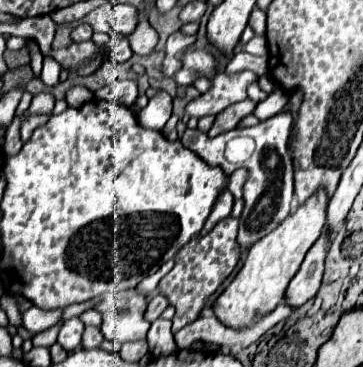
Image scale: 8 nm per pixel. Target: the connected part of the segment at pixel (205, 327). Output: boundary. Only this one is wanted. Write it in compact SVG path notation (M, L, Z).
M281 303L274 311L264 316L258 322L252 322L252 326L246 326L244 330L236 330L230 326L224 326L214 314L200 316L194 324L184 326L174 334L174 342L178 348L190 348L194 342L204 342L204 344L218 344L222 348L230 348L238 342L244 346L250 346L256 342L266 330L271 329L279 322L284 322L294 311L290 306Z

